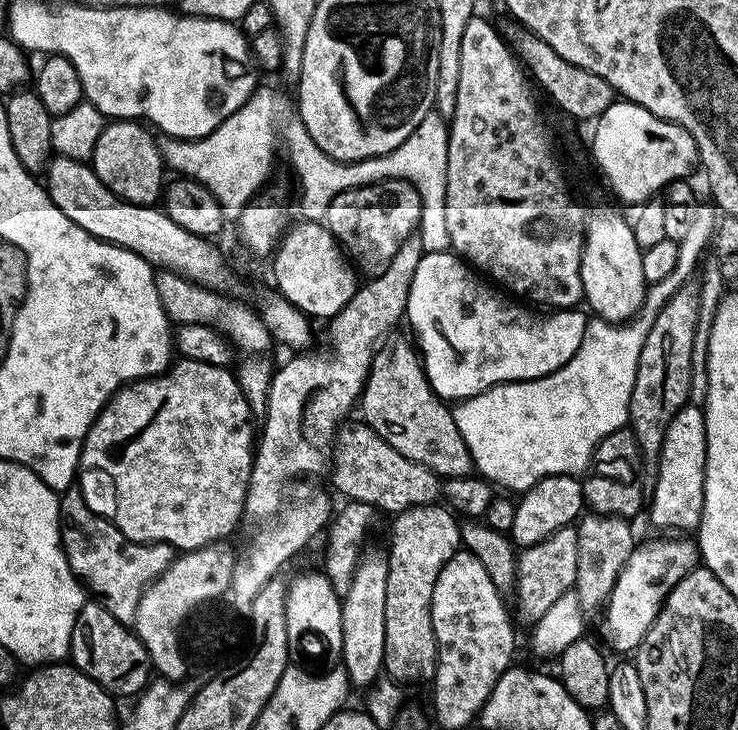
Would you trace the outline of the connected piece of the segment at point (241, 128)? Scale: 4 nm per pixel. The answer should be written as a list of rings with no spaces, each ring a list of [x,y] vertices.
[[[257,87],[256,93],[246,101],[218,130],[197,140],[165,139],[160,144],[164,163],[173,173],[189,180],[202,182],[218,198],[225,213],[238,214],[252,203],[256,192],[268,180],[272,163],[276,160],[276,143],[281,140],[288,151],[288,160],[296,171],[300,183],[300,208],[309,220],[323,221],[328,214],[330,202],[351,188],[367,184],[379,184],[382,180],[404,180],[418,190],[422,202],[419,231],[425,252],[447,252],[450,248],[450,233],[446,230],[446,166],[448,165],[449,123],[435,112],[430,111],[414,134],[394,150],[381,156],[345,162],[330,158],[310,138],[302,122],[297,105],[292,104],[280,92],[272,88]]]

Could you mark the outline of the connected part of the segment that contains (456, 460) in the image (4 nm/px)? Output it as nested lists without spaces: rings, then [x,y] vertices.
[[[391,337],[372,359],[372,369],[360,393],[358,412],[398,454],[426,466],[441,478],[466,476],[473,471],[470,450],[454,426],[452,408],[436,395],[424,372],[422,357],[409,337]]]

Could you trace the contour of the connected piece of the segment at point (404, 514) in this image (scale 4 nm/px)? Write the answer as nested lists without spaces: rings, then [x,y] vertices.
[[[439,503],[407,508],[397,513],[393,520],[390,550],[386,552],[388,572],[383,669],[397,682],[431,681],[436,674],[437,656],[436,635],[433,634],[433,619],[430,618],[434,584],[442,566],[461,549],[460,524],[455,513]]]

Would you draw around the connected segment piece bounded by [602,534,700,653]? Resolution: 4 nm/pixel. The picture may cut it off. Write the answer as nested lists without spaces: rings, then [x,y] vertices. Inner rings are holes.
[[[676,534],[665,537],[665,540],[637,543],[618,576],[612,597],[603,609],[604,636],[616,652],[631,653],[642,642],[642,638],[646,638],[646,630],[654,626],[654,618],[658,618],[670,590],[674,590],[674,586],[678,586],[678,582],[682,582],[682,578],[686,578],[686,574],[690,574],[700,560],[700,549],[695,539],[681,538]]]

